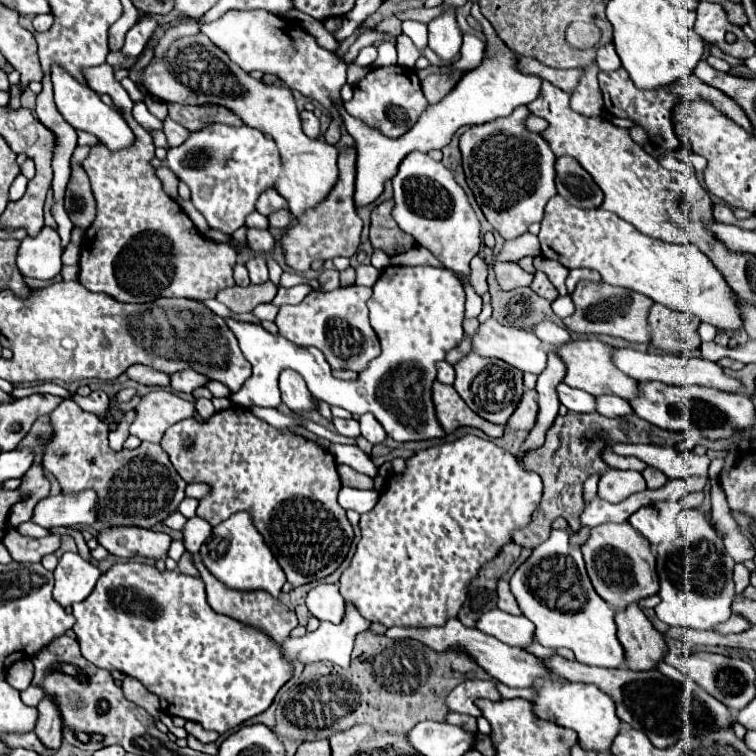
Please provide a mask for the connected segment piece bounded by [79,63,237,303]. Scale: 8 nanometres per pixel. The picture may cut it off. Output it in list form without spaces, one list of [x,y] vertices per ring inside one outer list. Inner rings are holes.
[[[103,63],[91,69],[85,69],[85,79],[89,87],[97,93],[107,93],[113,97],[115,105],[125,109],[125,119],[135,133],[135,143],[129,151],[105,151],[101,143],[91,149],[89,157],[83,163],[85,173],[89,175],[89,183],[97,201],[97,217],[93,225],[85,231],[81,243],[81,261],[79,261],[79,283],[95,293],[107,293],[123,303],[147,303],[159,297],[185,297],[185,299],[211,299],[217,291],[225,287],[233,287],[233,267],[237,261],[237,253],[227,243],[215,243],[201,235],[193,221],[185,215],[175,199],[171,199],[163,191],[161,179],[155,175],[155,169],[149,161],[155,159],[155,145],[147,129],[143,129],[133,117],[131,107],[133,101],[123,89],[123,85],[115,79],[113,67]]]

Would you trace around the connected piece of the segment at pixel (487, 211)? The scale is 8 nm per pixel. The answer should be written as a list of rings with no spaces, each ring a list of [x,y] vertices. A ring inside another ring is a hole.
[[[527,105],[517,107],[517,113],[509,117],[499,117],[491,123],[473,125],[459,137],[459,149],[463,153],[463,171],[467,177],[467,185],[471,187],[483,215],[491,223],[491,227],[503,239],[515,239],[527,233],[531,223],[539,223],[543,219],[545,203],[557,195],[555,191],[555,153],[549,149],[549,143],[539,135],[531,133],[525,127],[525,119],[531,115]]]

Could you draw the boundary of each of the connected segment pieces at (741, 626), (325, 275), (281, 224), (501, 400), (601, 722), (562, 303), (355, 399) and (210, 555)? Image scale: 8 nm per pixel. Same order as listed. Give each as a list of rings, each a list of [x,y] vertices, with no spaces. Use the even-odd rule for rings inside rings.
[[[731,615],[725,623],[719,623],[717,627],[715,627],[715,631],[717,633],[741,633],[741,631],[745,631],[749,627],[749,621],[745,621],[741,615]]]
[[[325,269],[325,271],[321,271],[319,283],[323,283],[323,291],[337,289],[339,287],[339,271],[337,269]]]
[[[281,209],[281,211],[275,211],[273,215],[269,215],[269,225],[275,227],[275,229],[285,231],[291,223],[293,223],[293,215],[287,209]]]
[[[469,353],[461,363],[455,365],[455,383],[453,387],[461,395],[461,399],[481,417],[491,423],[505,425],[513,415],[517,403],[523,395],[523,373],[509,363],[503,363],[495,357],[483,357],[477,353]]]
[[[537,681],[533,685],[537,689],[535,713],[547,721],[553,721],[561,727],[571,727],[579,735],[579,745],[587,751],[595,753],[609,753],[613,739],[621,731],[621,719],[615,713],[615,703],[609,695],[601,689],[593,687],[591,683],[557,683],[557,681]]]
[[[565,295],[565,297],[559,297],[557,301],[553,301],[551,303],[551,307],[553,307],[553,311],[555,311],[555,315],[557,317],[571,317],[573,315],[573,311],[575,311],[575,307],[573,307],[573,301],[571,301],[571,297],[569,295]]]
[[[389,265],[381,271],[381,277],[373,285],[373,297],[369,299],[369,321],[381,341],[381,355],[359,373],[357,381],[339,381],[331,375],[331,367],[317,347],[297,347],[281,335],[271,335],[259,323],[237,321],[225,317],[223,321],[235,333],[245,359],[253,367],[253,375],[241,391],[231,399],[241,405],[279,405],[279,375],[285,369],[297,371],[309,391],[329,405],[339,405],[353,415],[373,413],[375,419],[395,441],[421,441],[443,437],[441,425],[437,425],[431,383],[435,381],[435,363],[463,341],[463,305],[465,291],[461,281],[447,269],[437,267],[403,267]]]
[[[235,513],[221,525],[213,527],[211,537],[201,545],[199,557],[221,583],[237,591],[267,591],[273,597],[279,597],[285,583],[283,569],[265,545],[259,531],[253,527],[249,513]]]

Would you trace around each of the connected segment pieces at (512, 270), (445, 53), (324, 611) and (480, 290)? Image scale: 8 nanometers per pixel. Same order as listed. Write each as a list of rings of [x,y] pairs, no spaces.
[[[497,261],[495,263],[495,273],[497,273],[497,281],[499,285],[509,291],[509,289],[515,289],[515,287],[525,287],[525,285],[531,285],[533,281],[533,275],[527,273],[525,269],[521,269],[517,263],[513,261]]]
[[[455,9],[445,11],[429,23],[429,49],[443,61],[451,61],[461,47],[461,31],[455,23]]]
[[[317,585],[307,595],[307,607],[309,613],[321,621],[341,623],[345,617],[347,603],[345,599],[341,599],[337,585]]]
[[[477,255],[473,261],[471,261],[471,273],[469,273],[469,285],[475,289],[477,295],[485,295],[487,293],[487,265],[485,261]]]

